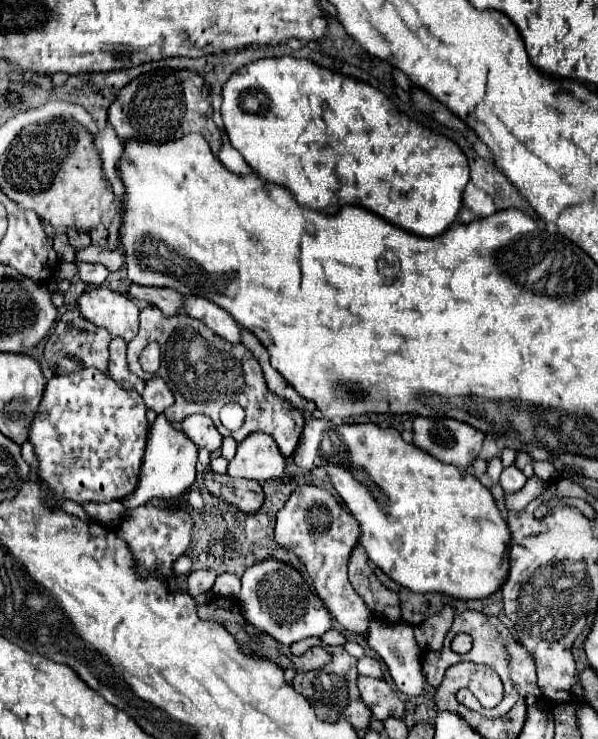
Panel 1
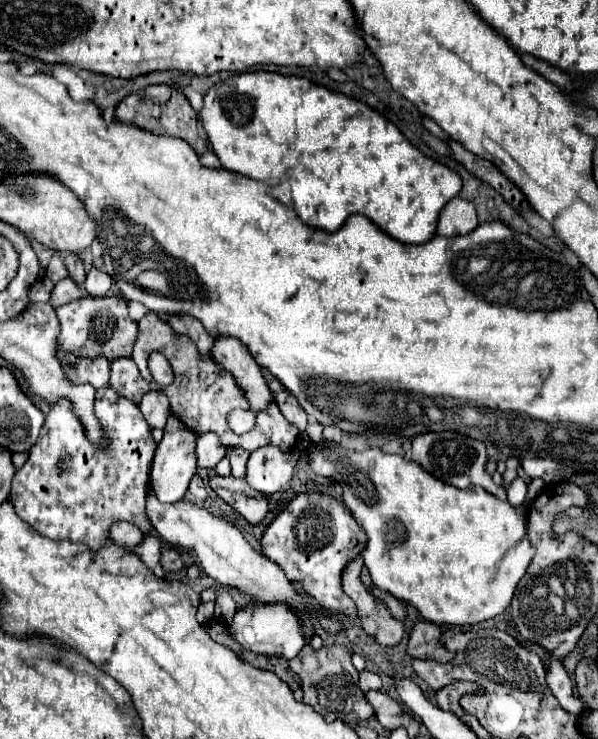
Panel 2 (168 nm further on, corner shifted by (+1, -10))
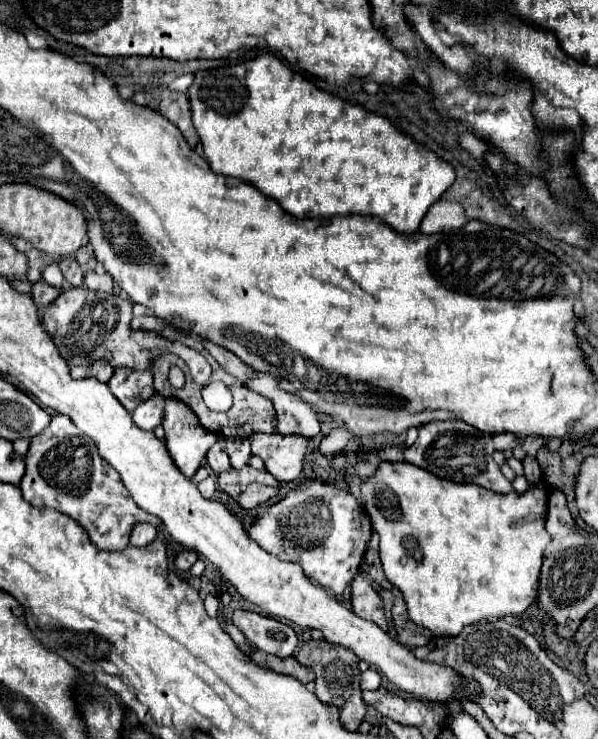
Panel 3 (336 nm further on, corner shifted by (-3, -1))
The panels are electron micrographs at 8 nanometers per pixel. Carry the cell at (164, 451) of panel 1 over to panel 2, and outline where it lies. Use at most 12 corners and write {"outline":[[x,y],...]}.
{"outline":[[168,417],[150,469],[162,503],[184,499],[198,435]]}

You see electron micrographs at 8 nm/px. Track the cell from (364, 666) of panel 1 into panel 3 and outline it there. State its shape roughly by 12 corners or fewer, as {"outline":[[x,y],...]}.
{"outline":[[374,668],[362,674],[362,690],[376,690],[380,674]]}

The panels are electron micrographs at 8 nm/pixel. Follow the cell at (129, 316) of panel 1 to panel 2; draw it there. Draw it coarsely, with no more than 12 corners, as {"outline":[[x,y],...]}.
{"outline":[[122,297],[56,309],[58,347],[86,359],[130,357],[138,335]]}

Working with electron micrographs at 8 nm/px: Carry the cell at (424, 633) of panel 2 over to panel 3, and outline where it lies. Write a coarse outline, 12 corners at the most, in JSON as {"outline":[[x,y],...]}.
{"outline":[[394,594],[398,642],[406,648],[426,646],[432,632],[410,622],[402,594]]}

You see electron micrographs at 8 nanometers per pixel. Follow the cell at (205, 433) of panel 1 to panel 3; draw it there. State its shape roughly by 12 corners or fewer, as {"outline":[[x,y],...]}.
{"outline":[[218,440],[206,454],[214,472],[230,470],[226,440]]}

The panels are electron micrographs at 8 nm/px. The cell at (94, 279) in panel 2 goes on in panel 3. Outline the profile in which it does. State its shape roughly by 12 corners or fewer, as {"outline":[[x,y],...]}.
{"outline":[[86,272],[86,288],[112,292],[110,274]]}

